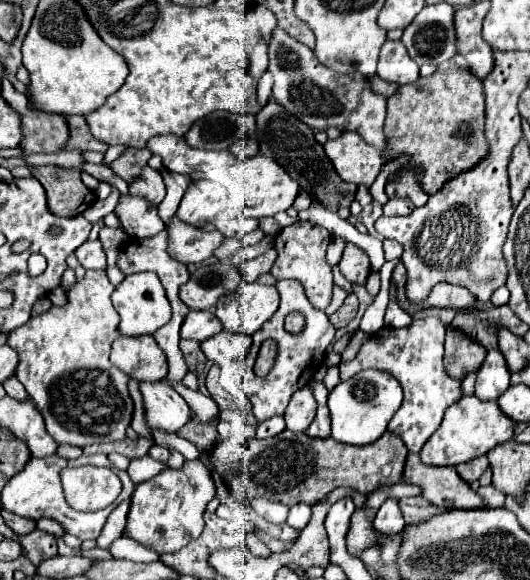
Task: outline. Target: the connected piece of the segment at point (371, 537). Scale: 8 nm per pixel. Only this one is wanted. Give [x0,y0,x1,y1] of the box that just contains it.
[346,483,421,558]

